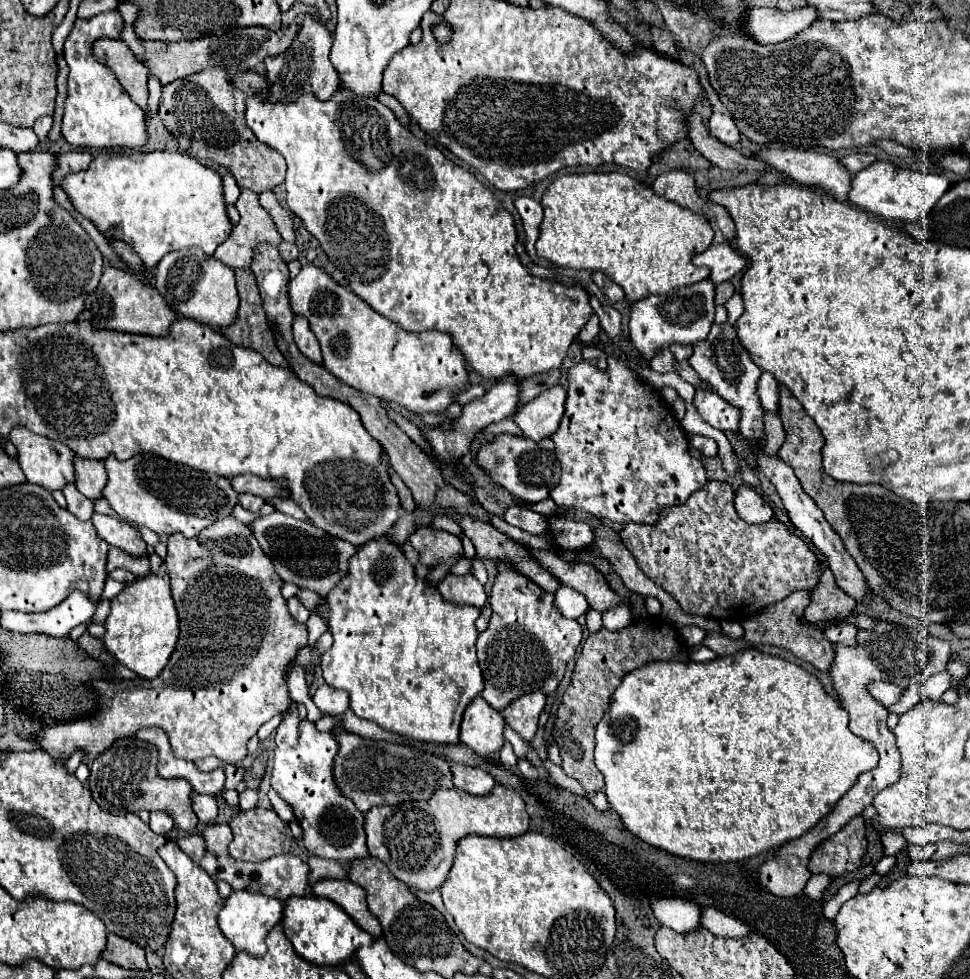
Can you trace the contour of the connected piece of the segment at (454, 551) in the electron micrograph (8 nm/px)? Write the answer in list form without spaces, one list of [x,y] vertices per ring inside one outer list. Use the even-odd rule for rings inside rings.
[[[420,528],[410,534],[410,544],[420,556],[420,564],[434,568],[444,564],[450,558],[464,558],[462,540],[456,534],[436,530],[436,528]]]

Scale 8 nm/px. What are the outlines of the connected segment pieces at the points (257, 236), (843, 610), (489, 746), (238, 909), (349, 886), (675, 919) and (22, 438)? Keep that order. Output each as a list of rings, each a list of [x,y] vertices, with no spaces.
[[[242,190],[236,202],[240,212],[240,224],[232,230],[228,240],[220,244],[214,256],[224,262],[228,268],[248,268],[252,262],[252,250],[258,242],[270,242],[278,246],[282,240],[272,218],[258,202],[258,194],[252,190]]]
[[[818,562],[820,580],[810,590],[810,604],[806,608],[806,622],[810,624],[826,624],[836,620],[838,616],[850,616],[856,608],[856,600],[848,596],[842,588],[836,586],[832,572],[824,562]]]
[[[476,696],[462,718],[460,740],[480,756],[498,752],[504,744],[504,718],[498,710],[492,710],[482,696]]]
[[[246,890],[232,892],[226,898],[224,908],[218,912],[218,926],[220,926],[222,934],[232,942],[236,952],[248,952],[258,958],[266,954],[266,944],[264,944],[266,934],[276,924],[280,924],[280,920],[282,920],[282,902],[280,900],[274,900],[274,898],[262,896],[262,894],[250,894]]]
[[[324,878],[324,880],[318,880],[318,882],[312,884],[312,892],[316,896],[334,900],[370,936],[374,936],[374,938],[382,936],[380,922],[370,914],[370,910],[366,906],[366,892],[364,892],[364,888],[360,888],[360,886],[356,886],[356,884],[348,882],[348,880]]]
[[[652,896],[650,906],[662,926],[668,926],[680,934],[702,928],[702,908],[692,900]]]
[[[16,426],[10,434],[10,440],[14,442],[14,446],[18,448],[18,464],[24,470],[28,482],[38,484],[46,490],[62,490],[66,484],[74,484],[76,482],[76,474],[74,474],[74,454],[60,442],[56,440],[48,440],[44,436],[32,434],[30,430],[24,430],[22,426]]]

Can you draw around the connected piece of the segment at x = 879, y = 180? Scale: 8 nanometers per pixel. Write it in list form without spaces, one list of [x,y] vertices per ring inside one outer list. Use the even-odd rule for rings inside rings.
[[[874,162],[870,168],[860,170],[856,174],[856,178],[852,180],[850,202],[872,214],[888,218],[888,220],[916,222],[922,216],[926,216],[928,210],[934,208],[934,204],[942,198],[942,194],[948,188],[950,188],[950,180],[942,174],[906,170],[906,168],[898,168],[890,162]]]

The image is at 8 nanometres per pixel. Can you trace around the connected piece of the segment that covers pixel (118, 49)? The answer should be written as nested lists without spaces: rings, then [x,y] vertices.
[[[102,38],[94,42],[94,54],[102,64],[106,64],[116,74],[116,78],[130,94],[130,98],[144,112],[148,112],[148,70],[142,62],[134,58],[132,50],[122,40]]]

